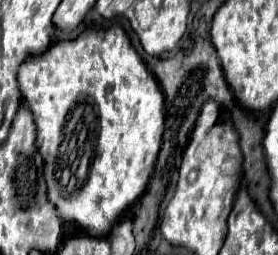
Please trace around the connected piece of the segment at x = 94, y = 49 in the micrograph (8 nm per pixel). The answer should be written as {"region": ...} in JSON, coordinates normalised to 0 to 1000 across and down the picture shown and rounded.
{"region":[[[421,106],[421,114],[385,114],[385,122],[371,122],[371,114],[313,114],[263,161],[219,161],[219,169],[183,176],[155,216],[126,216],[104,239],[76,247],[61,310],[68,310],[68,349],[76,349],[76,373],[83,373],[83,396],[112,427],[119,467],[126,467],[133,584],[147,600],[155,631],[162,631],[162,702],[169,702],[176,788],[205,812],[212,851],[227,867],[255,867],[255,875],[284,882],[327,929],[378,929],[378,914],[399,906],[399,890],[428,867],[428,851],[522,749],[529,710],[536,710],[536,694],[550,678],[550,647],[558,647],[565,600],[579,584],[579,529],[586,529],[586,498],[594,498],[594,412],[586,412],[586,365],[579,365],[558,302],[543,294],[529,255],[507,239],[493,200],[471,184],[450,122]]]}

